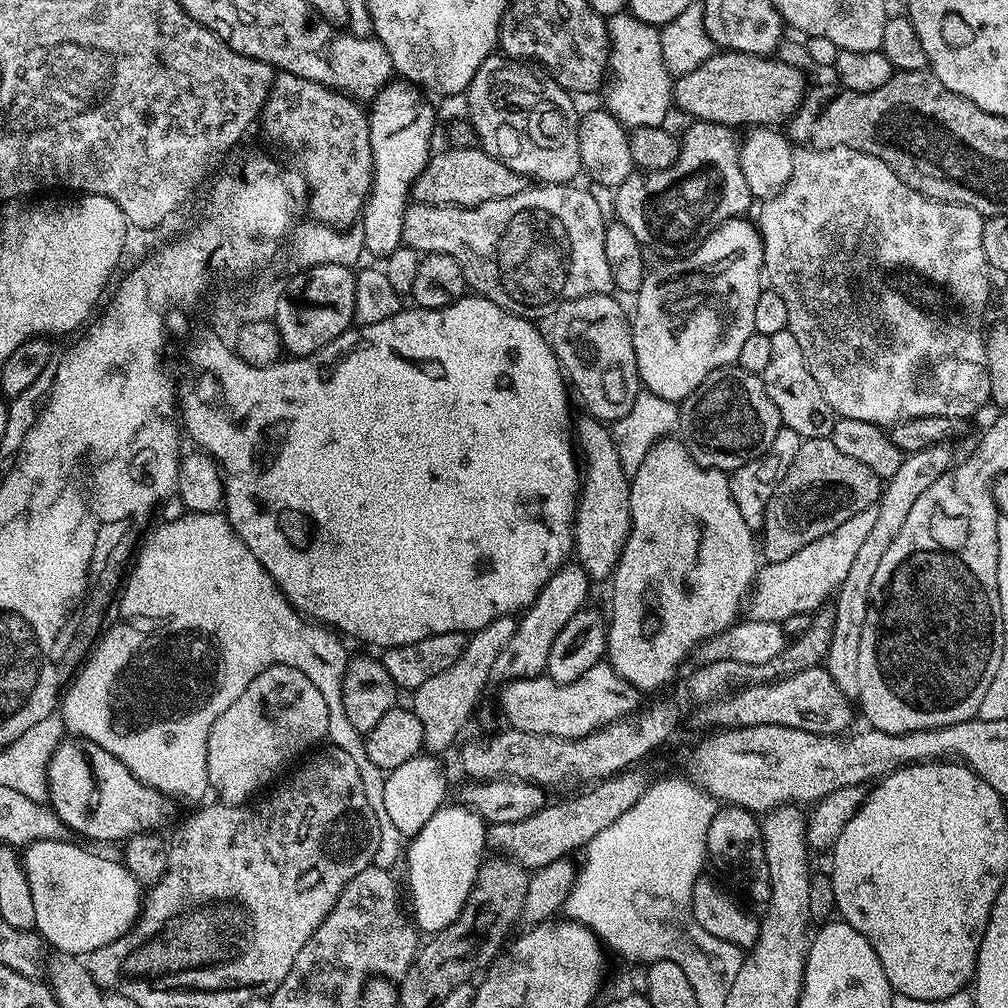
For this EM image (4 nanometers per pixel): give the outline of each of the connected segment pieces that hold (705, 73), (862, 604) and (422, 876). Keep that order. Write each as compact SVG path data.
M716 50L696 70L675 77L674 104L696 122L705 120L711 124L729 126L780 126L792 119L792 115L800 109L800 103L804 101L804 93L810 87L809 81L804 81L804 76L805 69L787 65L777 58Z
M947 443L926 446L926 450L918 450L905 455L902 466L898 466L898 474L894 474L883 485L878 505L878 514L873 529L870 530L866 542L862 542L858 550L858 558L854 558L853 565L846 573L842 586L834 597L834 638L830 638L830 650L826 654L823 667L828 669L830 678L838 686L843 696L858 697L858 646L862 646L862 626L866 626L866 614L870 602L870 586L874 582L874 574L878 570L878 562L882 562L886 550L890 550L890 542L898 538L898 530L902 530L902 522L910 515L910 506L942 478L949 468L953 467L952 452Z
M445 803L433 817L422 826L416 836L406 844L406 860L408 856L408 892L412 895L411 919L417 929L424 934L441 932L458 918L458 914L466 906L466 898L474 886L481 864L486 859L486 821L478 813L463 803Z

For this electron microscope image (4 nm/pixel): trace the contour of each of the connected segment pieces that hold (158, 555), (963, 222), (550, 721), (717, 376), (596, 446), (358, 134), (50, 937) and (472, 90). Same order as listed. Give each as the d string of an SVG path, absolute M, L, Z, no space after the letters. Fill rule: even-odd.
M185 511L184 516L178 518L177 521L164 522L160 526L161 528L156 529L153 527L147 533L148 541L146 541L146 536L143 543L139 545L134 556L134 563L123 581L122 591L118 596L118 615L105 631L102 642L97 643L94 651L84 661L78 675L67 685L62 696L62 715L64 727L71 735L81 736L84 740L94 742L102 746L102 750L110 750L110 754L114 754L114 758L118 758L118 762L122 762L122 766L126 766L130 774L134 774L134 778L138 778L146 786L164 793L165 796L173 798L181 796L184 800L201 799L200 801L203 801L205 799L203 796L209 795L210 792L206 770L206 742L210 738L210 726L214 726L218 714L234 706L242 690L246 690L246 686L250 686L250 682L254 682L254 678L262 674L262 670L275 664L285 664L299 672L304 671L306 678L314 682L314 687L322 693L322 699L328 707L329 723L343 723L345 719L342 710L342 682L348 669L350 652L344 649L343 642L345 641L339 635L330 634L327 627L305 618L293 608L274 582L274 578L270 578L262 562L258 562L258 558L254 558L254 554L250 554L247 546L236 537L227 515L215 512L198 514Z
M800 146L792 153L792 177L786 186L780 189L777 196L770 196L759 205L760 222L758 229L764 242L763 275L770 285L771 291L782 294L782 302L786 302L787 331L798 338L798 346L802 346L802 354L806 358L806 366L810 366L810 374L814 374L814 382L826 394L826 402L836 411L837 417L858 418L862 422L891 426L901 424L910 418L930 418L931 416L954 416L965 418L972 416L983 404L989 403L990 374L984 365L986 350L984 336L976 328L967 328L964 324L939 324L931 320L912 300L907 300L898 289L892 288L888 281L891 268L913 268L920 276L925 276L932 284L945 288L964 308L980 308L988 300L988 276L990 269L986 262L986 253L982 250L982 226L985 217L978 210L961 204L951 204L945 200L935 200L929 196L918 194L882 158L874 158L874 154L866 154L849 148L810 148Z
M601 662L590 666L582 678L559 684L546 674L509 680L500 692L500 712L505 716L507 727L517 728L530 734L550 734L558 738L582 738L597 732L608 724L630 716L641 707L642 693L626 678L619 676L612 665Z
M739 366L714 370L678 405L678 432L694 462L725 474L746 466L746 462L764 453L782 426L778 410L770 402L770 394L766 394L763 379Z
M591 418L577 419L574 444L582 457L582 487L576 502L574 556L584 567L589 581L607 581L630 534L630 477L622 468L609 425Z
M280 72L273 79L272 89L268 92L262 113L264 132L276 144L285 144L288 148L296 148L299 144L304 147L300 152L298 168L308 187L306 212L312 215L309 217L317 224L329 224L332 228L344 230L361 219L366 197L372 187L373 167L368 112L360 108L363 108L361 101L289 72Z
M39 840L23 849L24 873L34 898L35 931L44 937L45 945L71 956L87 957L88 953L122 938L136 923L142 907L142 885L119 859L103 860L68 840Z
M493 54L486 57L482 62L482 66L478 66L478 74L474 74L474 78L470 82L466 93L468 102L466 119L474 126L479 147L483 148L485 152L489 152L494 158L498 158L498 162L510 166L510 170L528 177L529 181L541 184L573 183L577 179L576 175L581 175L582 172L580 151L578 150L578 126L580 125L580 121L578 119L578 111L576 112L576 104L572 101L575 100L573 93L567 92L557 80L553 80L551 76L545 74L543 71L537 70L535 67L532 67L533 69L528 67L532 66L518 60L513 60L503 54Z

